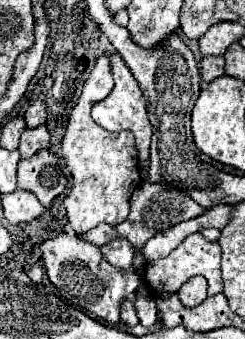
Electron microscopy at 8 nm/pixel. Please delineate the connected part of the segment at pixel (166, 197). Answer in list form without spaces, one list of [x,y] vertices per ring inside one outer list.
[[[140,185],[134,191],[134,197],[130,199],[130,215],[118,223],[118,225],[98,225],[94,229],[90,229],[90,233],[84,233],[82,237],[94,245],[104,245],[106,243],[106,235],[116,235],[126,239],[136,251],[142,251],[142,247],[146,245],[148,239],[152,239],[156,233],[170,229],[170,225],[178,223],[178,221],[186,221],[190,217],[198,217],[198,213],[202,213],[204,207],[200,207],[186,191],[170,187],[170,185]]]

